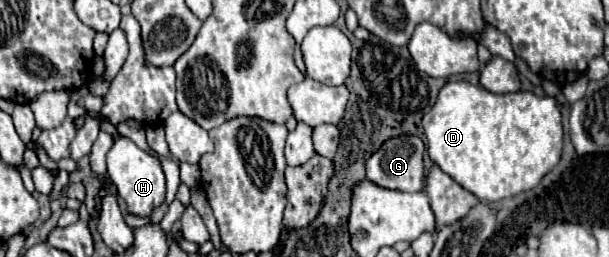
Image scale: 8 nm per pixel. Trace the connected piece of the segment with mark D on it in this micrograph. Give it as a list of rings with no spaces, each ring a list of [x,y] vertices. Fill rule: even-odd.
[[[542,79],[542,87],[546,91],[544,97],[538,97],[530,91],[496,95],[480,85],[470,85],[466,81],[448,81],[440,89],[440,95],[432,109],[422,119],[426,151],[432,163],[484,203],[494,203],[534,189],[540,179],[556,167],[562,153],[562,117],[554,99],[558,95],[558,87],[548,79]]]

